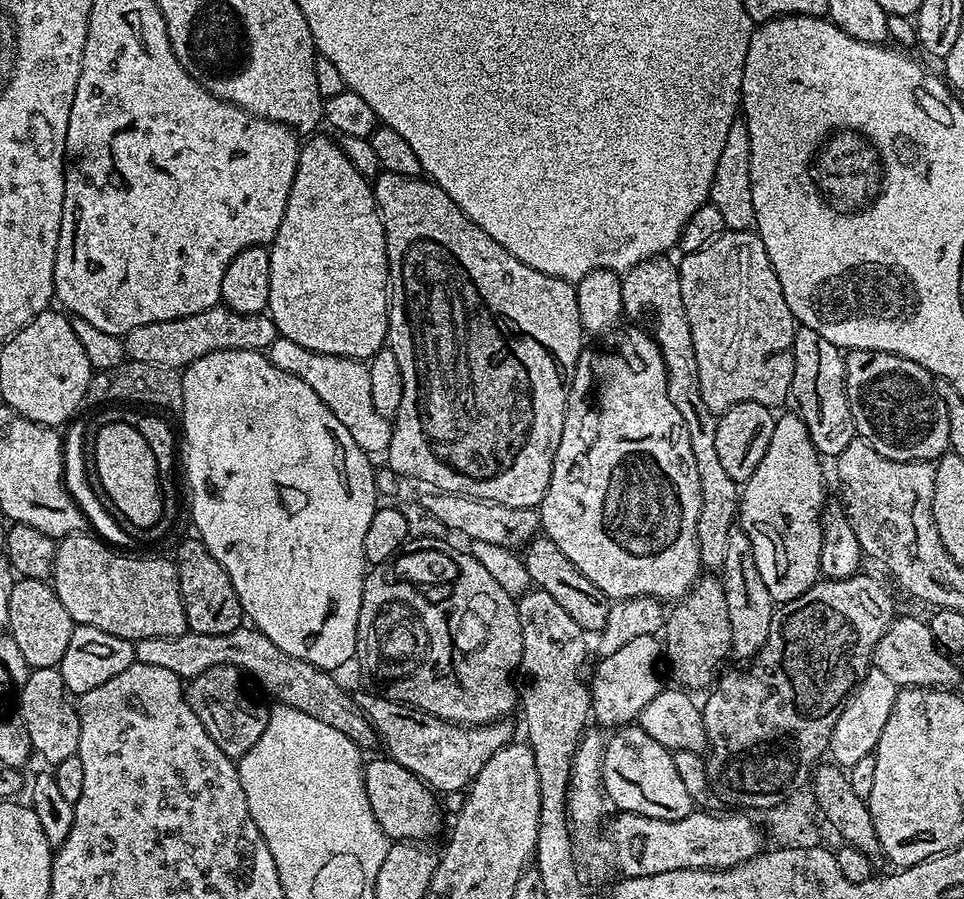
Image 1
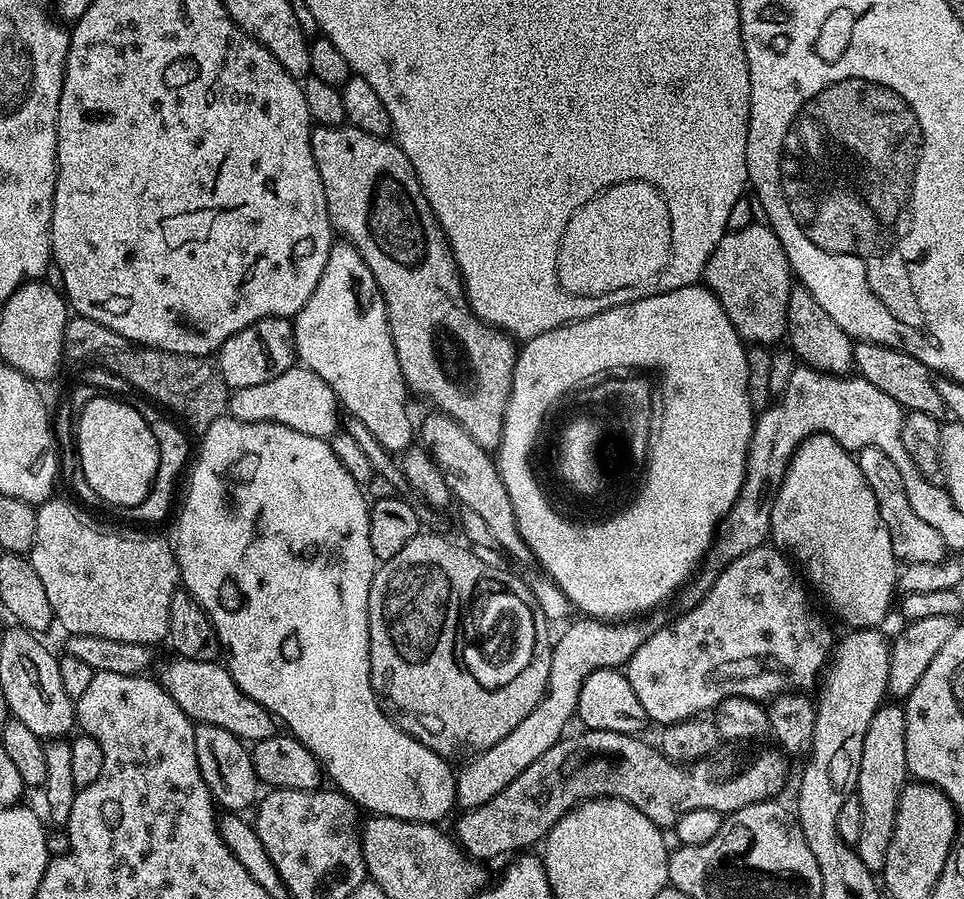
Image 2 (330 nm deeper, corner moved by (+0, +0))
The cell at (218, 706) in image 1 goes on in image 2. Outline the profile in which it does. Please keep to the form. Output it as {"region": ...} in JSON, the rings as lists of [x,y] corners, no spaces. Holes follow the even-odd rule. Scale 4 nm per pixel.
{"region":[[[196,724],[195,729],[198,766],[213,801],[221,809],[237,814],[243,813],[243,808],[251,809],[258,800],[258,781],[252,765],[252,754],[245,741],[230,734],[230,730],[222,730],[222,726]]]}

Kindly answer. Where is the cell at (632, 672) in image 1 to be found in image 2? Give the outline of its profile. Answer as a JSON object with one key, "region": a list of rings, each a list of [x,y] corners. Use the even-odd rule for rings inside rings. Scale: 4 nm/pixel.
{"region":[[[775,546],[750,550],[750,554],[742,554],[742,558],[734,558],[734,562],[730,562],[720,571],[720,577],[702,598],[702,602],[698,602],[698,606],[694,606],[689,612],[680,612],[673,624],[665,623],[657,628],[650,634],[650,638],[646,638],[646,642],[642,642],[642,646],[638,646],[638,650],[634,650],[626,665],[626,675],[630,686],[634,686],[634,694],[638,694],[638,702],[642,702],[642,710],[646,710],[648,719],[653,725],[677,724],[683,720],[690,720],[693,716],[711,713],[727,696],[755,697],[757,695],[755,693],[756,672],[781,672],[788,679],[787,687],[792,690],[808,690],[812,683],[813,685],[817,683],[818,677],[823,673],[832,655],[834,635],[832,636],[831,630],[824,625],[823,618],[812,609],[812,604],[808,601],[809,589],[807,587],[804,589],[800,585],[801,577],[798,572],[796,577],[795,571],[797,572],[797,569],[790,563],[789,557]]]}

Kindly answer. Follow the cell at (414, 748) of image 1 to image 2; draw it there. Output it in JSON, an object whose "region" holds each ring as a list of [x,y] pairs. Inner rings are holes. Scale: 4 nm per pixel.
{"region":[[[171,658],[160,668],[158,682],[178,702],[178,706],[188,719],[196,724],[213,724],[222,726],[222,730],[230,730],[239,740],[255,742],[264,740],[273,735],[274,717],[267,712],[258,702],[254,702],[234,682],[234,678],[228,673],[223,663],[210,660],[186,660],[183,658]]]}

